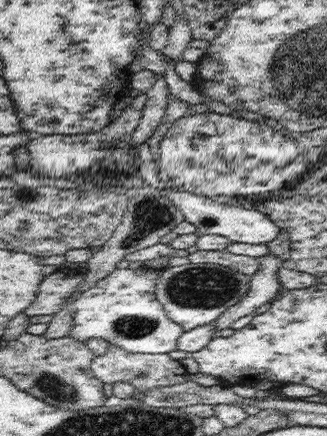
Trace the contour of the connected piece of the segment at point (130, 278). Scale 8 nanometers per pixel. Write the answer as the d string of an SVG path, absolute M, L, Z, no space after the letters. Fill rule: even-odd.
M150 268L140 269L117 269L109 276L100 279L95 287L82 291L74 301L74 318L70 331L71 337L85 342L86 339L101 338L110 344L125 349L129 353L140 354L168 354L177 350L178 339L183 335L184 329L178 323L167 317L165 308L161 305L155 295L157 280L161 277L163 270Z

